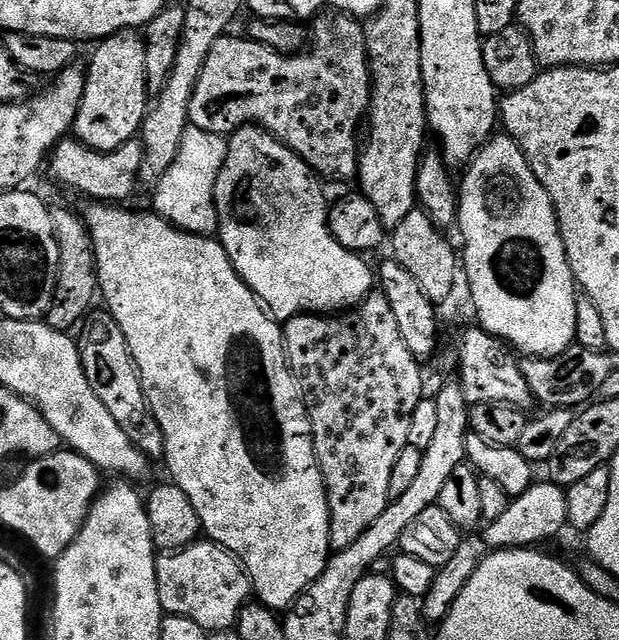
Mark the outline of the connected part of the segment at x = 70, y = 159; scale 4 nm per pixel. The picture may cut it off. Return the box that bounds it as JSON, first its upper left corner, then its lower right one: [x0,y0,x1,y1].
[50,139,144,203]

